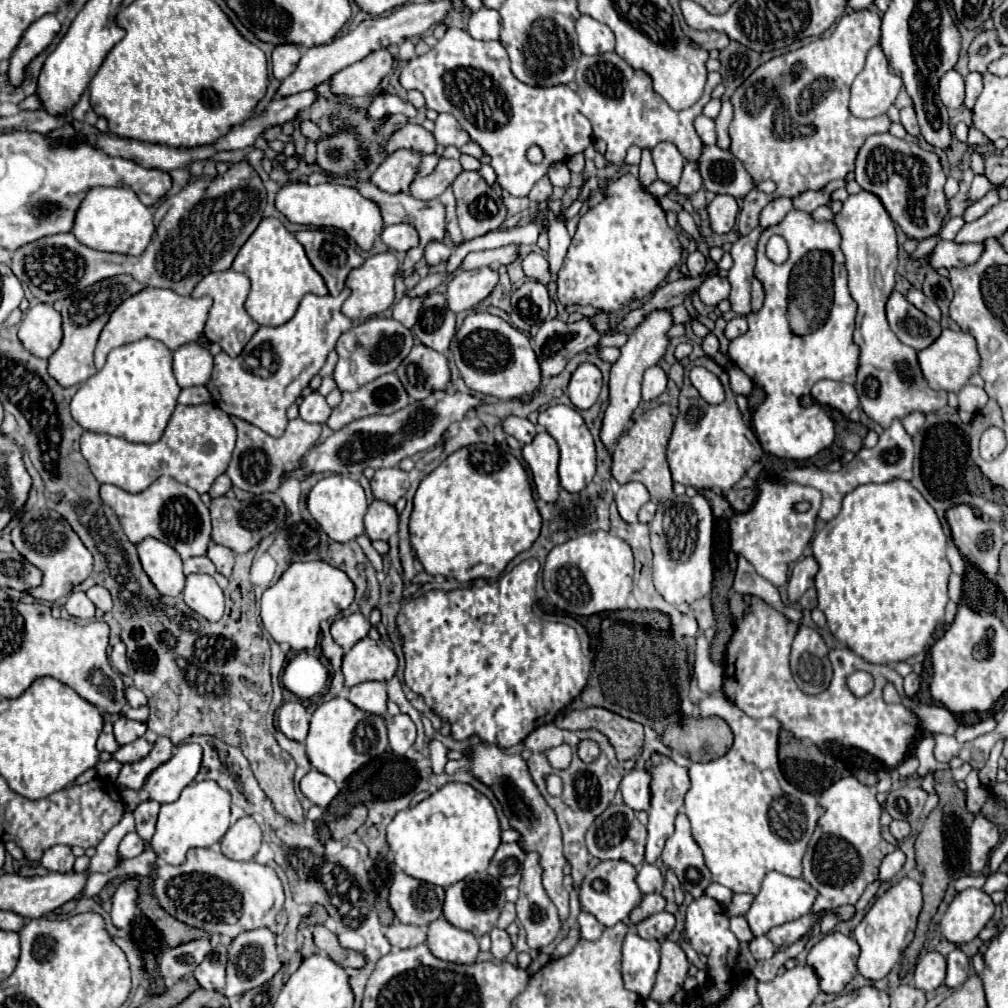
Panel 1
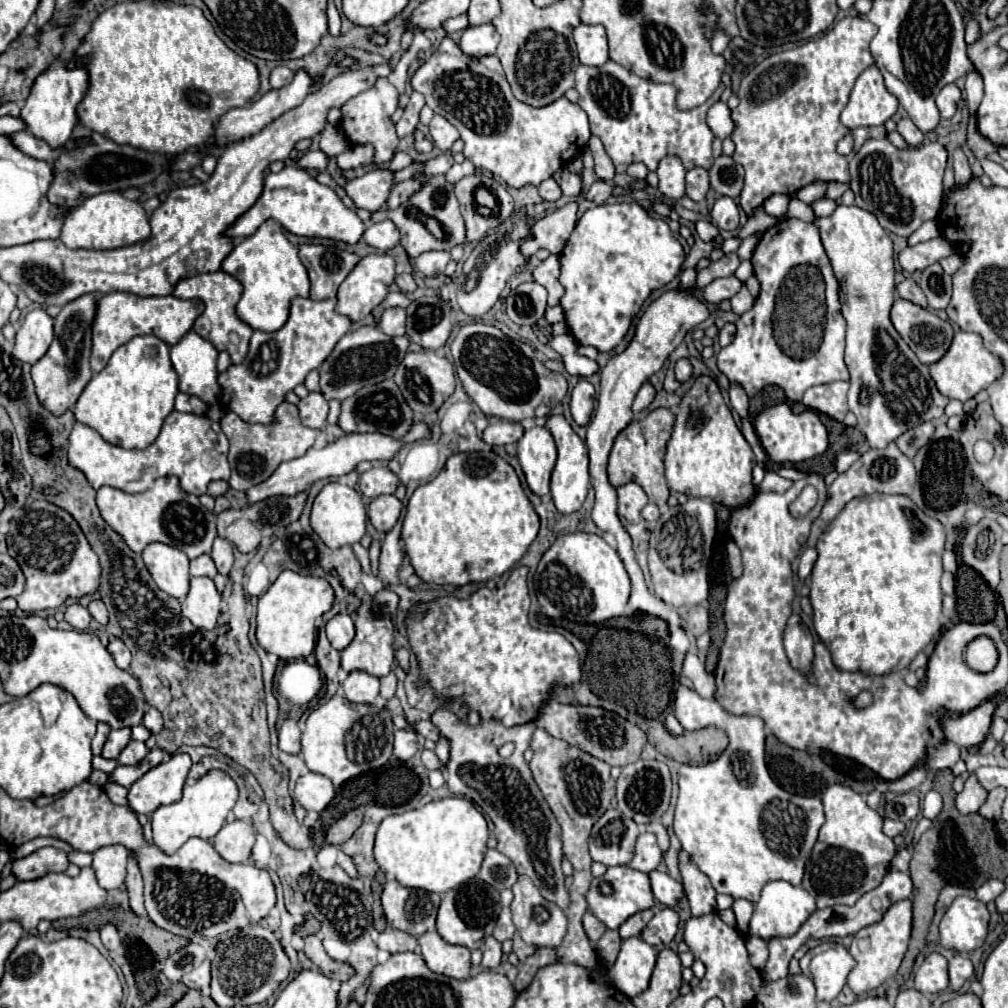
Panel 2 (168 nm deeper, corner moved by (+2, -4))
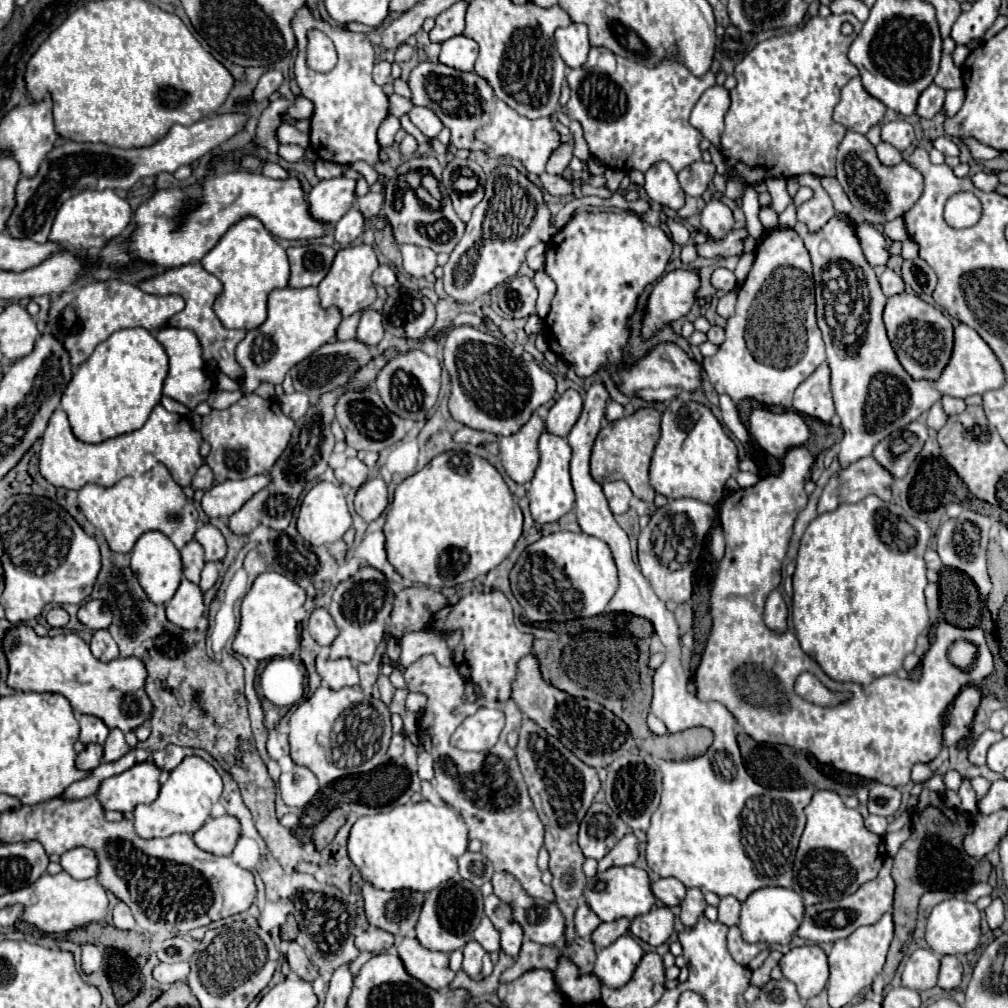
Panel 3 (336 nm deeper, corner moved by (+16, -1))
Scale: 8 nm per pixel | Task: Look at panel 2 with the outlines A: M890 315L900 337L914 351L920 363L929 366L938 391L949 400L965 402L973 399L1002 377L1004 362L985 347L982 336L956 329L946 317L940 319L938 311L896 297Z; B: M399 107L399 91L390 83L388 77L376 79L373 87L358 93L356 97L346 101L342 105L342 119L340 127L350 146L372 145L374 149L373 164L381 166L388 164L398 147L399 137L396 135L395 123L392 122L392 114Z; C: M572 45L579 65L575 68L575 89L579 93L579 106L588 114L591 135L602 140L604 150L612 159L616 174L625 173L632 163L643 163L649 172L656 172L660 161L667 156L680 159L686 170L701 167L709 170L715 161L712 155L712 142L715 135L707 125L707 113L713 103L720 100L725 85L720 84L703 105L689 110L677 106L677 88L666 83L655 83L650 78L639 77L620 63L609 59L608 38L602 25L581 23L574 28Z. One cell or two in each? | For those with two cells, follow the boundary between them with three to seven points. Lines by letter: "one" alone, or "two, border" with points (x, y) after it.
A: two, border (956, 329), (947, 350), (929, 366)
B: one
C: two, border (608, 60), (597, 66), (579, 64)

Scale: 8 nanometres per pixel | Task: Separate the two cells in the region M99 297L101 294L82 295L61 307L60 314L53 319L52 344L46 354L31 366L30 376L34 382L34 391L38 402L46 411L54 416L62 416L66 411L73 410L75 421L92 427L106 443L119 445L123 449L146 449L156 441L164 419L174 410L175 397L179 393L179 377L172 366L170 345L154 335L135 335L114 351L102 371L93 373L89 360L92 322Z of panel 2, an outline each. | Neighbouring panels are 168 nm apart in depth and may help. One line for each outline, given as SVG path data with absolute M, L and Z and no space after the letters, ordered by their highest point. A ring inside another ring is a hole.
M86 294L66 303L60 314L53 319L54 340L46 354L33 363L30 376L34 382L34 391L38 402L54 416L62 416L73 410L80 394L86 388L93 372L91 371L91 335L92 322L96 313L97 299L101 294Z
M135 335L114 351L102 371L92 374L73 408L75 421L92 427L111 445L119 445L123 449L146 449L156 441L164 419L174 410L178 383L179 377L170 358L170 345L154 335Z

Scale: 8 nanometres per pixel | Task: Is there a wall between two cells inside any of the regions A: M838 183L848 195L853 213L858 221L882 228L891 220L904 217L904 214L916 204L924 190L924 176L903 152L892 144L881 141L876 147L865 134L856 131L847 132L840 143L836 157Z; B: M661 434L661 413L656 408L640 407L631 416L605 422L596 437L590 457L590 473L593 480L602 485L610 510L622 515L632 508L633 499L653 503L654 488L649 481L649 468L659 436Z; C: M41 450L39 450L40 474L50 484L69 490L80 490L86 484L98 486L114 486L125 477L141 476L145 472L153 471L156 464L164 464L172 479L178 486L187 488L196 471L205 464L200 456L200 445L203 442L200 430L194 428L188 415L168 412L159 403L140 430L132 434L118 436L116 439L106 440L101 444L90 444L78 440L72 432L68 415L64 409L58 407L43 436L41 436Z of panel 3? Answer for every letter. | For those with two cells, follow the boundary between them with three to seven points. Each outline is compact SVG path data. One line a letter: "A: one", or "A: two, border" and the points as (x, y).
A: two, border (875, 147), (877, 157), (888, 165), (897, 163), (904, 154)
B: two, border (602, 485), (606, 481), (621, 479), (631, 490), (634, 497)
C: one

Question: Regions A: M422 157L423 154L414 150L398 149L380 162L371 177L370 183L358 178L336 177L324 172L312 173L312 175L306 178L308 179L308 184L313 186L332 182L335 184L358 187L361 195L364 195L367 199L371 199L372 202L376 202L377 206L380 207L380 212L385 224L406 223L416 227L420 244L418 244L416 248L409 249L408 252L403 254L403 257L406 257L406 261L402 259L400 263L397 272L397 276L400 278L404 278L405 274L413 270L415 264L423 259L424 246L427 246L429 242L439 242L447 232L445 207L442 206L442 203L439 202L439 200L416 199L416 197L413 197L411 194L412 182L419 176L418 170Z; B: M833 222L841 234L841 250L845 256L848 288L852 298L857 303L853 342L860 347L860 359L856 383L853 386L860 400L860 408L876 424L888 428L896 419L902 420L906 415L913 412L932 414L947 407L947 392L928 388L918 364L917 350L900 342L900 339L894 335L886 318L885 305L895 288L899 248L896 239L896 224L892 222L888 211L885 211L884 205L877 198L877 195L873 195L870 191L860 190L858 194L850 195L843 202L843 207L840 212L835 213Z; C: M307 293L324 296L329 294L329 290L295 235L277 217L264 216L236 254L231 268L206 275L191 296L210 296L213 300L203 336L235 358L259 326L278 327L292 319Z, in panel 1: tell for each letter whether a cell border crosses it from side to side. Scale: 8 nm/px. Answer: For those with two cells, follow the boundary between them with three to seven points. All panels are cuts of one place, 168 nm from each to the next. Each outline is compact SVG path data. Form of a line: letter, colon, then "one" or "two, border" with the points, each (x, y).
A: two, border (370, 182), (391, 194), (410, 192)
B: one
C: two, border (230, 268), (243, 272), (249, 279), (250, 290), (244, 303), (244, 308), (259, 325)

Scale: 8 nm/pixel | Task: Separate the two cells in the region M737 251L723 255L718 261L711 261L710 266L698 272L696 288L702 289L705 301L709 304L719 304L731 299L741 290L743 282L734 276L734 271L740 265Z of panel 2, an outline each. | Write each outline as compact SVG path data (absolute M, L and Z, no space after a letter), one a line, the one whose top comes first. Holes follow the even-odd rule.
M737 251L723 255L718 261L711 261L710 266L703 271L698 272L697 286L696 288L704 290L709 283L712 283L714 279L723 277L730 277L734 275L734 271L738 269L740 265L740 256Z
M734 275L714 279L707 287L704 287L703 296L707 303L719 304L726 299L730 300L731 297L734 297L741 290L742 284L743 282Z

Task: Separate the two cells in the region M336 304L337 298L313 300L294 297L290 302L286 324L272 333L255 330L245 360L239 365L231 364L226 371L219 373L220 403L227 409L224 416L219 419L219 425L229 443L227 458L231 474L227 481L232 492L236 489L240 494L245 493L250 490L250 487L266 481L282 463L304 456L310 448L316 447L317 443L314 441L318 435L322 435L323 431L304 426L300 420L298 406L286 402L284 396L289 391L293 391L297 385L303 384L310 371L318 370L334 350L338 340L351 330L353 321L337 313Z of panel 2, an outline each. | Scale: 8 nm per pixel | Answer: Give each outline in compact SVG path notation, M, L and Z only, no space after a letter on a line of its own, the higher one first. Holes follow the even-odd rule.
M294 297L286 324L278 331L253 332L246 358L239 365L231 364L219 373L220 403L248 423L271 423L274 410L285 401L284 396L303 384L306 375L318 370L334 350L338 340L351 330L353 321L336 312L337 298L313 300Z
M283 401L274 410L274 421L271 423L248 423L233 411L227 411L219 419L220 428L228 438L228 464L231 467L228 484L231 491L240 494L250 490L250 487L266 481L277 467L286 461L304 456L310 448L316 447L316 437L323 431L304 426L300 420L297 405Z

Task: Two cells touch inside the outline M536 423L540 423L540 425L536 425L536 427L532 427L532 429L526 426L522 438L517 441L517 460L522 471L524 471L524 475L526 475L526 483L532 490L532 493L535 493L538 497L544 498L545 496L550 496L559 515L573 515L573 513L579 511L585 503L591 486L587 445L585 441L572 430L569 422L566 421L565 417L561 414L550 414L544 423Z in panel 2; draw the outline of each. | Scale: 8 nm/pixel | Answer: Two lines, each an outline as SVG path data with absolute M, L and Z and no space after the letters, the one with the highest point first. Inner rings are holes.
M550 414L544 421L557 447L557 460L550 478L550 494L559 515L573 515L585 503L591 486L589 475L589 452L585 441L572 430L569 422L561 414Z
M542 422L536 423L540 423L540 425L536 425L532 429L526 426L522 438L517 441L517 460L522 471L524 471L524 475L526 475L526 483L532 490L532 493L544 498L550 494L550 478L557 460L557 447L554 437L552 437L552 433L547 429L547 426Z

